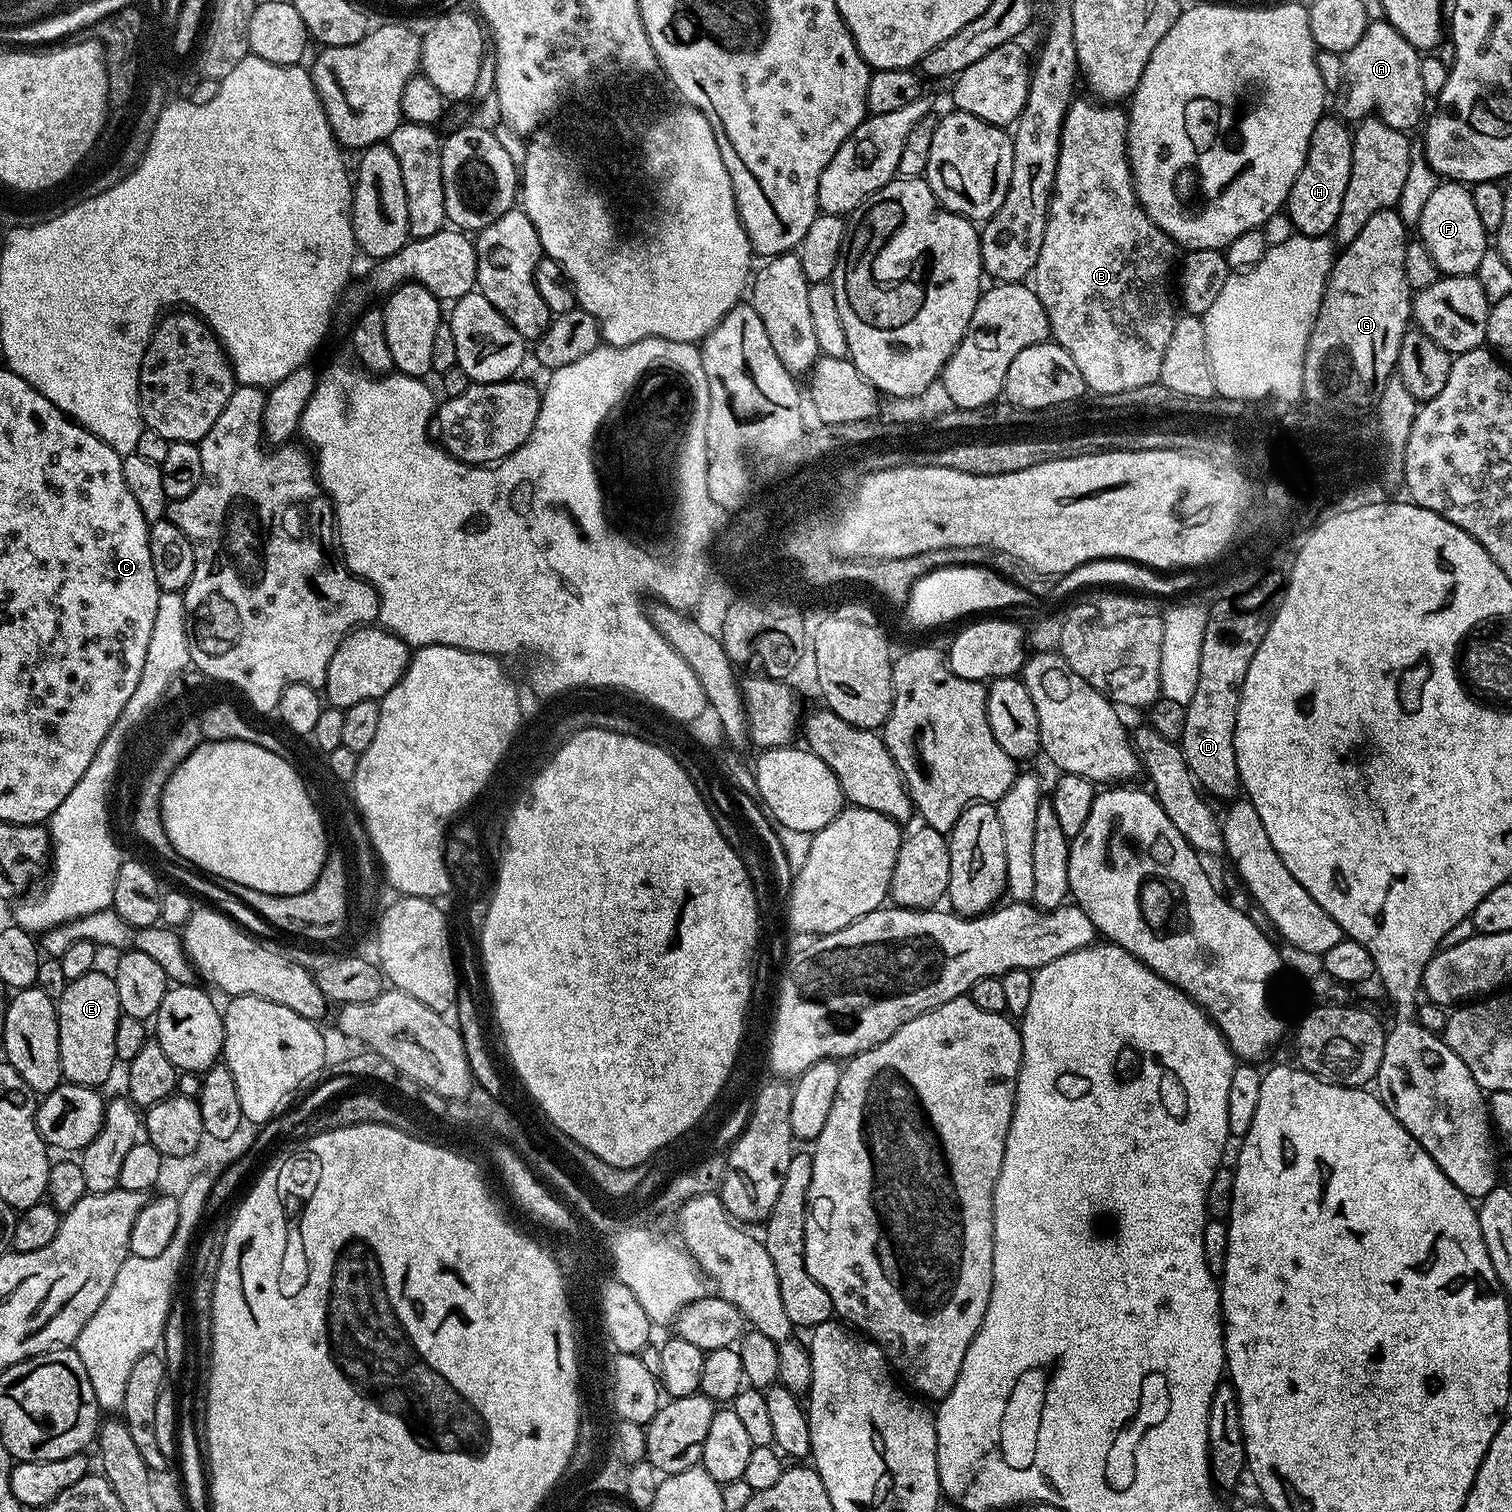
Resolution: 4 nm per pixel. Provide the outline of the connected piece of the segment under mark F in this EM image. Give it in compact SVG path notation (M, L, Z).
M1460 182L1437 183L1434 194L1422 206L1418 238L1430 250L1437 269L1446 276L1471 276L1479 270L1482 256L1490 249L1490 236L1485 232L1471 191Z

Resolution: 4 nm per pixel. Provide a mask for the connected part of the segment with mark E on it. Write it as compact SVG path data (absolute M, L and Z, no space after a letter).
M93 970L82 974L82 978L67 981L65 992L56 1001L60 1075L67 1083L100 1086L111 1074L112 1064L117 1063L114 1033L118 1030L121 1015L113 977Z

